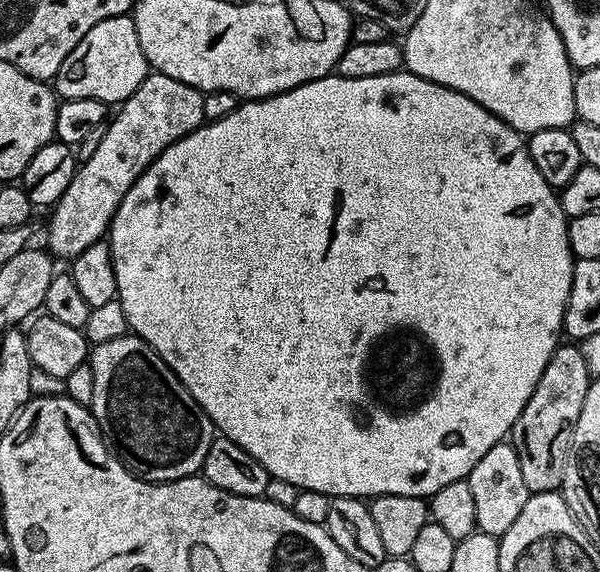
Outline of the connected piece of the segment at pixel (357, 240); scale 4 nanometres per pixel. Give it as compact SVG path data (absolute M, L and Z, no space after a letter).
M333 72L326 78L287 90L285 94L245 101L237 110L230 112L230 116L222 116L222 120L199 126L182 140L170 144L166 152L159 154L146 168L146 172L138 176L130 192L126 192L122 204L118 204L118 212L106 235L114 260L116 297L122 304L122 312L126 312L129 331L146 340L150 348L154 348L154 352L158 352L158 356L166 360L166 364L175 372L178 380L182 380L190 396L194 396L206 416L210 416L213 427L223 437L246 448L246 452L250 452L250 456L254 456L254 460L258 460L258 464L266 468L268 475L296 486L299 491L313 490L332 498L371 500L382 494L393 494L428 500L442 488L446 488L446 484L465 481L474 464L478 464L478 460L482 460L482 456L486 456L490 448L494 448L511 435L512 425L518 420L522 408L526 408L542 372L546 372L546 364L550 364L550 356L556 351L556 347L561 345L564 313L572 287L574 259L568 239L569 217L562 208L559 193L542 176L542 172L538 172L534 160L530 160L525 135L462 92L451 90L417 74L400 77L341 78Z

